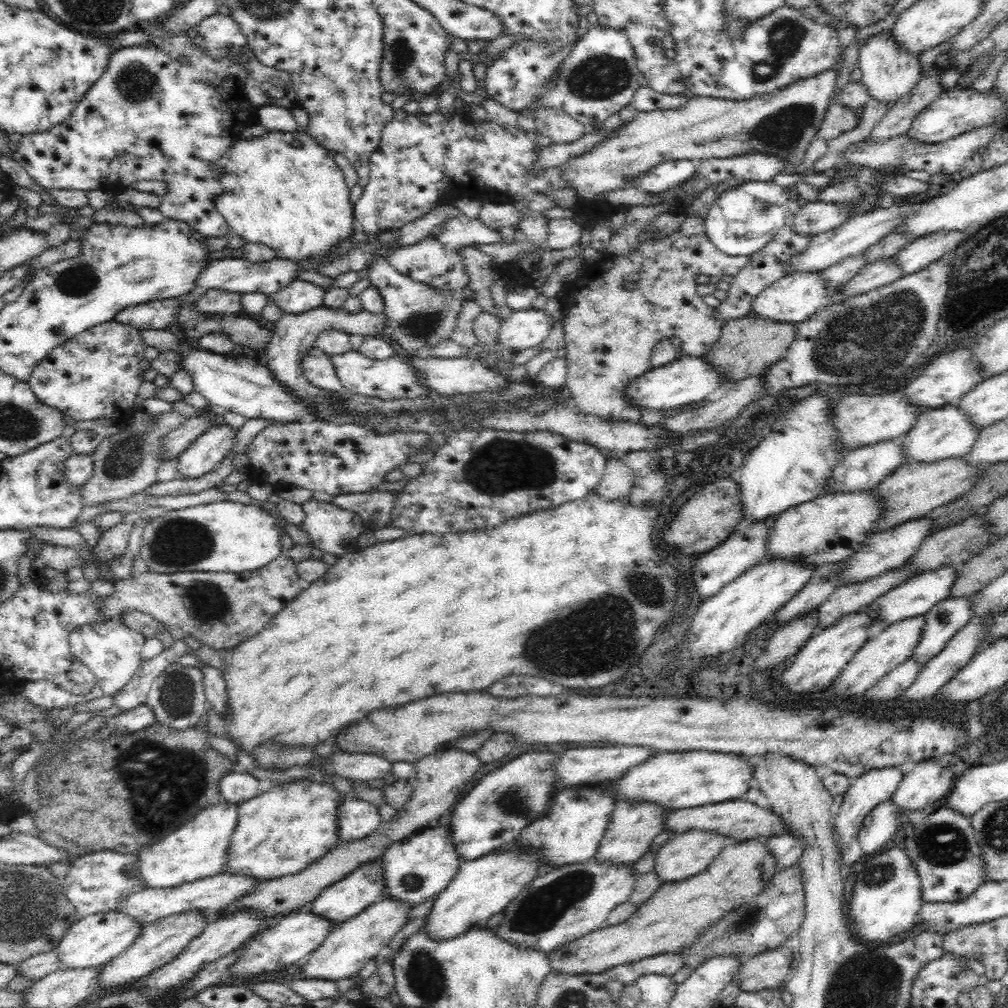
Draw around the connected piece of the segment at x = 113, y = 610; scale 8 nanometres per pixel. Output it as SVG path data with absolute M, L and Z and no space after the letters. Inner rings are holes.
M280 555L266 566L239 573L226 571L213 573L180 571L170 574L149 572L137 574L134 579L129 577L116 579L112 582L114 593L99 600L97 606L99 618L113 619L124 611L134 609L150 614L154 619L156 618L168 626L178 626L190 635L193 633L206 634L206 641L203 644L208 644L215 650L222 648L230 650L258 634L272 618L275 618L276 614L288 606L289 602L292 602L292 599L296 598L298 594L302 594L306 584L298 575L297 563L290 557Z

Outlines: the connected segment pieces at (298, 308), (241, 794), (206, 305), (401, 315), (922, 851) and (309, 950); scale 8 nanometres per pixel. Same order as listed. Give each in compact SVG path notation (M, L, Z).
M303 279L294 280L290 286L280 290L278 294L270 294L267 301L276 301L284 313L298 314L324 304L327 289Z
M246 770L232 771L220 779L219 791L222 801L241 803L260 792L260 780Z
M205 288L200 292L196 307L200 313L226 314L242 311L242 293L235 293L220 288Z
M380 257L375 263L370 264L369 268L368 280L384 299L386 332L396 340L396 346L403 354L427 349L427 346L435 345L441 338L449 337L455 326L461 304L466 300L473 300L473 292L469 287L460 292L436 290L396 272L385 257Z
M938 806L921 821L921 825L912 828L912 834L904 841L906 853L919 872L924 904L964 900L989 882L982 859L984 847L980 847L971 817L958 813L950 806Z
M305 908L296 910L296 912L280 918L274 927L255 933L255 938L249 943L247 952L243 953L230 971L234 976L240 976L241 980L248 980L252 976L258 976L259 973L284 970L287 966L300 963L316 953L334 927L331 920L321 918L310 910Z

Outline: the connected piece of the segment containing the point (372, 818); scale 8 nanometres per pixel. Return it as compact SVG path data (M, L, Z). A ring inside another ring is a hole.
M343 798L338 812L338 837L342 841L358 841L369 837L383 825L379 806L360 799Z

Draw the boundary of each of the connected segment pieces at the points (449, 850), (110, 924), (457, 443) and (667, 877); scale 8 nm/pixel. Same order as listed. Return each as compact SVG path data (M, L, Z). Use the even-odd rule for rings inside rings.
M438 823L392 843L388 850L382 852L380 858L387 877L387 888L383 897L404 899L413 907L429 898L436 898L456 877L462 864L452 841L451 829L441 827Z
M124 912L92 914L70 927L56 950L59 951L64 968L83 969L104 965L128 951L137 942L143 926L137 923L136 918Z
M455 431L426 468L406 483L389 524L404 528L406 536L489 529L516 515L584 498L597 488L606 460L595 446L544 431Z
M692 829L675 833L655 853L654 869L662 882L678 882L700 874L709 864L712 864L724 847L729 843L727 838L716 831Z

